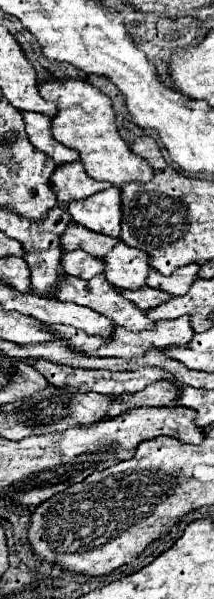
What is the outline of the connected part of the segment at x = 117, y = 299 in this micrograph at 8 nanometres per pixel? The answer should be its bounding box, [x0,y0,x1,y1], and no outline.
[54,274,152,330]

